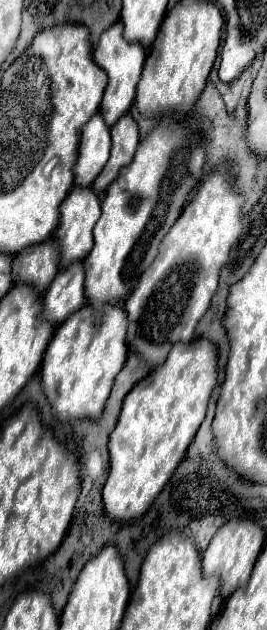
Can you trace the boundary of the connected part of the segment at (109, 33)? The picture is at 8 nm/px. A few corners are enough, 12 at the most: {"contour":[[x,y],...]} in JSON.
{"contour":[[119,20],[93,58],[109,76],[99,108],[113,126],[131,108],[147,50]]}

